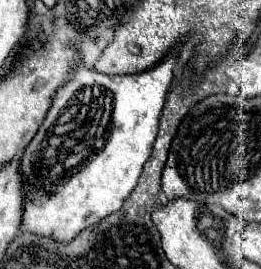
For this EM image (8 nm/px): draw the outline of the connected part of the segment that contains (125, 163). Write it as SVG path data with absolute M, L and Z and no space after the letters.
M173 49L171 57L165 57L165 61L157 63L157 67L135 75L99 75L83 61L75 65L73 77L57 89L45 121L19 161L25 193L21 217L23 233L49 237L65 245L83 229L103 221L123 207L125 199L137 185L145 161L151 155L167 87L173 79L173 69L177 63L179 49Z

